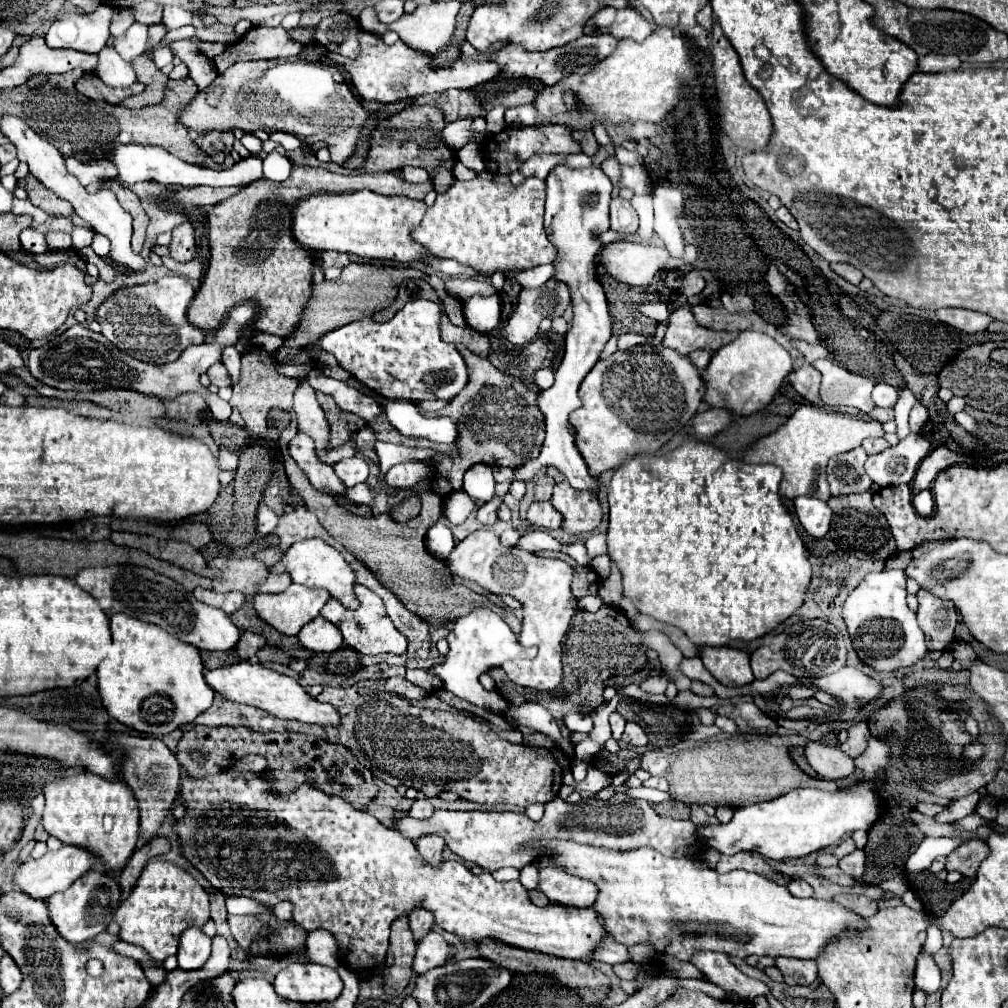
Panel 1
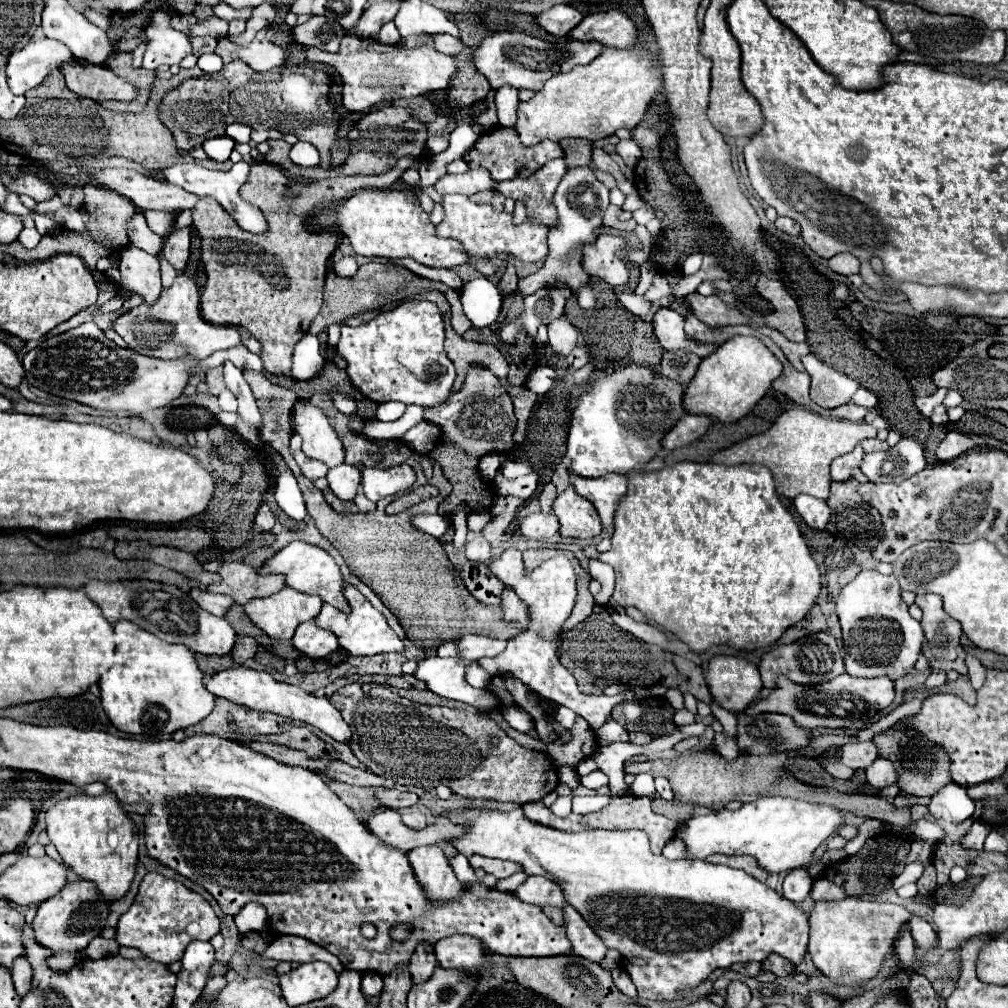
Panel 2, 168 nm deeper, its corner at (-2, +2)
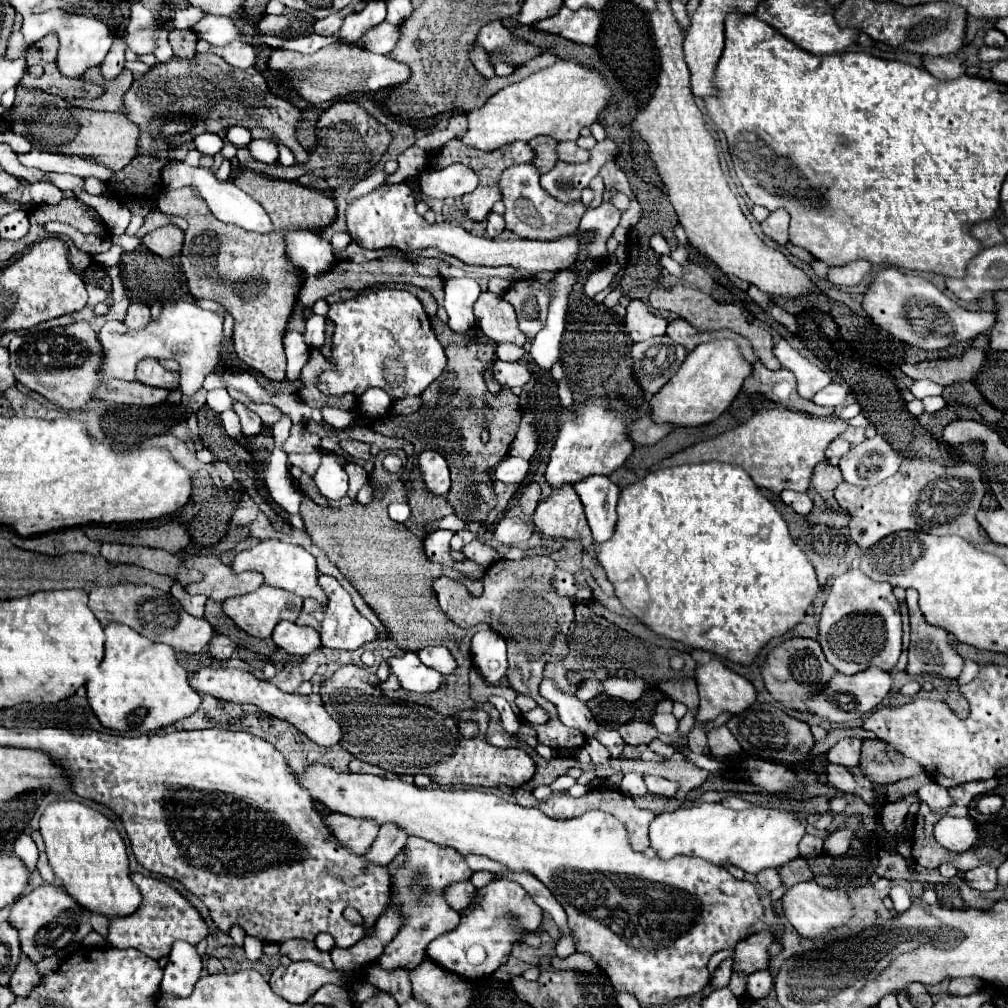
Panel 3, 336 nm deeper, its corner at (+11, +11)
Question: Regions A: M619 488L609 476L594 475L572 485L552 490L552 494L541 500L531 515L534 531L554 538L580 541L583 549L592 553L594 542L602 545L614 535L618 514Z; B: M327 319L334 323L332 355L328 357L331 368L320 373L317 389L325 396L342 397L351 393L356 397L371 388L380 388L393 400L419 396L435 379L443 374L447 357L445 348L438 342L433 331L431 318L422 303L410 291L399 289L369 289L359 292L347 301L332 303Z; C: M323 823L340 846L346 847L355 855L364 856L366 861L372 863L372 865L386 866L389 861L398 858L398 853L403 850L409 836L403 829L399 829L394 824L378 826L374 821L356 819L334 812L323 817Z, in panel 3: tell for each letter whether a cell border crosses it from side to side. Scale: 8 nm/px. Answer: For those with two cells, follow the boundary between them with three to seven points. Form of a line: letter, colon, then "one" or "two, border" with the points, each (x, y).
A: two, border (573, 486), (583, 506), (593, 542)
B: one
C: two, border (380, 826), (373, 841), (364, 855)

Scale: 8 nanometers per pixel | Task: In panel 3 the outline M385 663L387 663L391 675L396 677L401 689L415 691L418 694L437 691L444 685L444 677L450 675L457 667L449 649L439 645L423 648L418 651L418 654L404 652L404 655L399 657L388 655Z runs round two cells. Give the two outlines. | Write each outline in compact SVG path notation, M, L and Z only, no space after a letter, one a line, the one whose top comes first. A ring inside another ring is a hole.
M428 646L418 651L418 656L423 665L435 669L444 677L450 675L457 667L449 649L444 646Z
M404 652L404 655L399 657L388 655L385 663L391 675L396 677L400 688L406 691L426 694L435 692L444 685L444 676L423 665L416 653Z

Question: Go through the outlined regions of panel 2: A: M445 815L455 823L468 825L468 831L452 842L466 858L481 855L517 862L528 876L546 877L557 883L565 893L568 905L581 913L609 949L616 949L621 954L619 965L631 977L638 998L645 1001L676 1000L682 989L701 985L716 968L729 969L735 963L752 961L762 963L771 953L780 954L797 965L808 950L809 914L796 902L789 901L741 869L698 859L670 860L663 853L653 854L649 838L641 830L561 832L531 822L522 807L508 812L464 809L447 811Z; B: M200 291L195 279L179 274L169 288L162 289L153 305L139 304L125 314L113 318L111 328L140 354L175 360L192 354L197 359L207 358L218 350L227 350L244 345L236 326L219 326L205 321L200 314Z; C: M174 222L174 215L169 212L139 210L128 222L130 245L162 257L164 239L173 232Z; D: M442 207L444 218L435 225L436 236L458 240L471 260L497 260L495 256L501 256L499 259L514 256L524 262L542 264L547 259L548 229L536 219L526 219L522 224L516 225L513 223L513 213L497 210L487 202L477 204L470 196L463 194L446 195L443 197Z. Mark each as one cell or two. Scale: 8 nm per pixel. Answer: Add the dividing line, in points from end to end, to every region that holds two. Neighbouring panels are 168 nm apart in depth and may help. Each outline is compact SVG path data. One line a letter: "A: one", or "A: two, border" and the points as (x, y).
A: one
B: one
C: two, border (142, 211), (141, 213), (147, 226), (164, 238)
D: one

